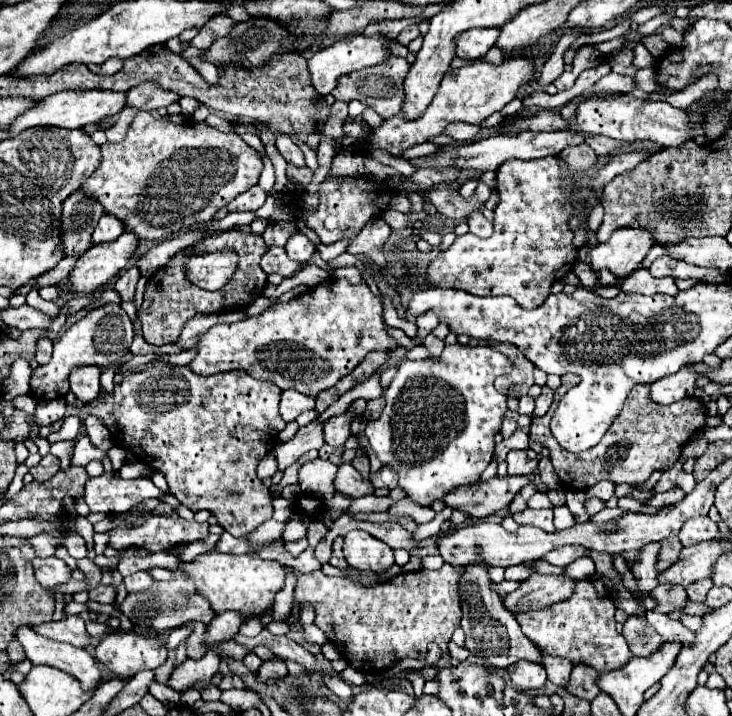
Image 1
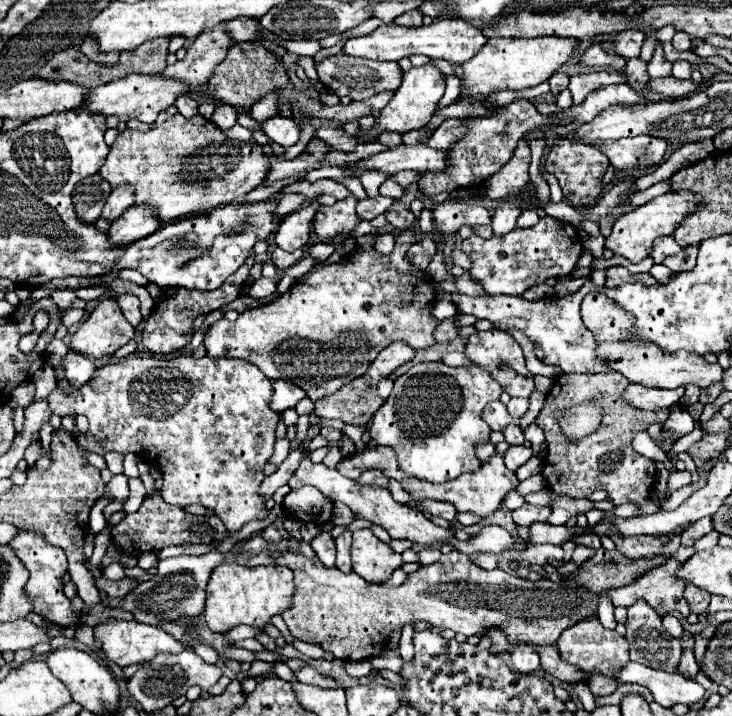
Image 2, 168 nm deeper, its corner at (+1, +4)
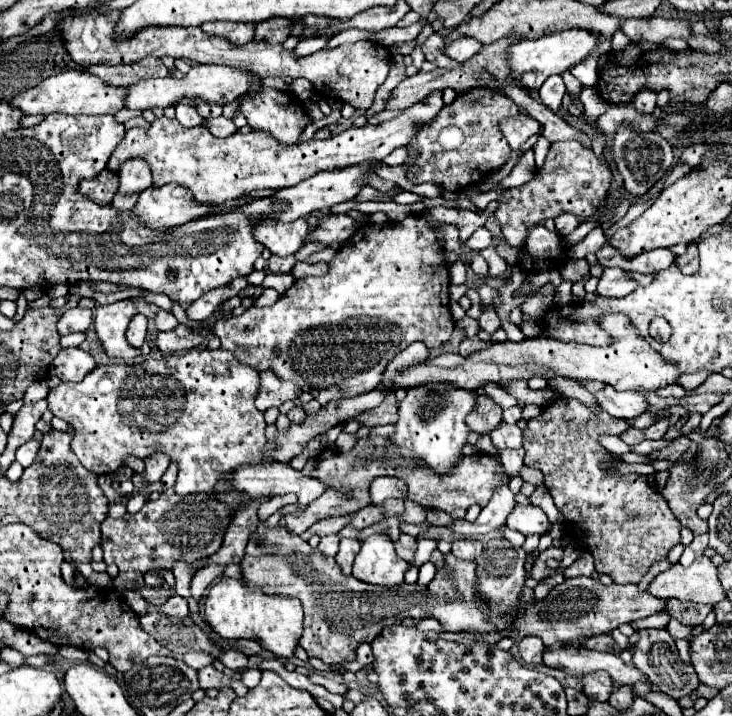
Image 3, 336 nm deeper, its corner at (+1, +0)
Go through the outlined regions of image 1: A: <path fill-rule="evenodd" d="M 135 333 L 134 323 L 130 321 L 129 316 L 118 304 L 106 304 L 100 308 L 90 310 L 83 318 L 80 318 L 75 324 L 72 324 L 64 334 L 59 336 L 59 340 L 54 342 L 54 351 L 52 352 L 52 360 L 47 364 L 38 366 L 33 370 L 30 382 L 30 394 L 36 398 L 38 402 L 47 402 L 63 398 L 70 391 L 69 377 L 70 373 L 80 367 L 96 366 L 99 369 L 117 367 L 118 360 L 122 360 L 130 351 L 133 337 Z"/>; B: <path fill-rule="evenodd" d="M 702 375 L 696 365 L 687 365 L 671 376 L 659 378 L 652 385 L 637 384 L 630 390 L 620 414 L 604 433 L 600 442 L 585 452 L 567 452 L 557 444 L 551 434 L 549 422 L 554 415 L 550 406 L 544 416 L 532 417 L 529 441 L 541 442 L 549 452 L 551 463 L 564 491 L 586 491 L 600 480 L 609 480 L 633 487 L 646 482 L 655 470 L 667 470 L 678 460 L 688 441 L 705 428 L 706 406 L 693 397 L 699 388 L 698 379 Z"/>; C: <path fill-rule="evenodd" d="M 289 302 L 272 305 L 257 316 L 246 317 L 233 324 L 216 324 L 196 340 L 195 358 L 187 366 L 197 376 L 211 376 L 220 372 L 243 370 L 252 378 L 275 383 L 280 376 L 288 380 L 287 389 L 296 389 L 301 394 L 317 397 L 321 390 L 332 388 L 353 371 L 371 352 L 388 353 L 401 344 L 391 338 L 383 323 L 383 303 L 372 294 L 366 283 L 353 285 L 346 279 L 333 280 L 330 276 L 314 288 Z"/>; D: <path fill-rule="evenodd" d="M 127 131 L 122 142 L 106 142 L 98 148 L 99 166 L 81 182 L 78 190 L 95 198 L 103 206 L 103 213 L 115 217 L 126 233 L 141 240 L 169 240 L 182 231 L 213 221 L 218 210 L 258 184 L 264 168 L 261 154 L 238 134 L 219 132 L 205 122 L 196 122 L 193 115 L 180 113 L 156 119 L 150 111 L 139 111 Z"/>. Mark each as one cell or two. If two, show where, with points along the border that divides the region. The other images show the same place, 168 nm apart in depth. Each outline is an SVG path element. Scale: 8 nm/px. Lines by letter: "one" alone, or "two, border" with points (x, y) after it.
A: one
B: two, border (650, 385), (649, 395), (659, 403), (668, 404), (682, 397), (692, 397)
C: one
D: one

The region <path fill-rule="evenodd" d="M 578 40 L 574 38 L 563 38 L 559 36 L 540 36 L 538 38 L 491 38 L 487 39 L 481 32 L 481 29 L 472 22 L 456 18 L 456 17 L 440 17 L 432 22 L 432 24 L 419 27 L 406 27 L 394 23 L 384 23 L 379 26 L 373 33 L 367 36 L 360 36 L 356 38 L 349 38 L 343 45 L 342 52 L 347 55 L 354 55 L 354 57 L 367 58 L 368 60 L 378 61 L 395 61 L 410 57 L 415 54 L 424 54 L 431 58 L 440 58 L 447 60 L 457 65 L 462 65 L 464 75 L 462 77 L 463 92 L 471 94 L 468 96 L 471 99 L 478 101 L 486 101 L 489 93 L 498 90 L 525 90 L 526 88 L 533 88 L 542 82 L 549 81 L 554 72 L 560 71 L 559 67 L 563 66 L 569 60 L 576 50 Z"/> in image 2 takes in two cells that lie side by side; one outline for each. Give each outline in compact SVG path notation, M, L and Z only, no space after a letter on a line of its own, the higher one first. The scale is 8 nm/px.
M440 17L432 24L419 27L406 27L394 23L384 23L367 36L349 38L343 45L342 52L354 57L368 60L395 61L415 54L424 54L431 58L440 58L457 65L469 62L471 58L484 48L488 42L481 29L472 22L456 17Z
M540 36L538 38L491 38L484 48L469 60L462 64L464 75L462 77L463 92L471 94L468 96L471 99L478 101L486 101L489 93L498 90L525 90L526 88L533 88L542 82L549 81L554 72L560 71L559 67L563 66L569 60L576 50L578 40L574 38L563 38L559 36Z

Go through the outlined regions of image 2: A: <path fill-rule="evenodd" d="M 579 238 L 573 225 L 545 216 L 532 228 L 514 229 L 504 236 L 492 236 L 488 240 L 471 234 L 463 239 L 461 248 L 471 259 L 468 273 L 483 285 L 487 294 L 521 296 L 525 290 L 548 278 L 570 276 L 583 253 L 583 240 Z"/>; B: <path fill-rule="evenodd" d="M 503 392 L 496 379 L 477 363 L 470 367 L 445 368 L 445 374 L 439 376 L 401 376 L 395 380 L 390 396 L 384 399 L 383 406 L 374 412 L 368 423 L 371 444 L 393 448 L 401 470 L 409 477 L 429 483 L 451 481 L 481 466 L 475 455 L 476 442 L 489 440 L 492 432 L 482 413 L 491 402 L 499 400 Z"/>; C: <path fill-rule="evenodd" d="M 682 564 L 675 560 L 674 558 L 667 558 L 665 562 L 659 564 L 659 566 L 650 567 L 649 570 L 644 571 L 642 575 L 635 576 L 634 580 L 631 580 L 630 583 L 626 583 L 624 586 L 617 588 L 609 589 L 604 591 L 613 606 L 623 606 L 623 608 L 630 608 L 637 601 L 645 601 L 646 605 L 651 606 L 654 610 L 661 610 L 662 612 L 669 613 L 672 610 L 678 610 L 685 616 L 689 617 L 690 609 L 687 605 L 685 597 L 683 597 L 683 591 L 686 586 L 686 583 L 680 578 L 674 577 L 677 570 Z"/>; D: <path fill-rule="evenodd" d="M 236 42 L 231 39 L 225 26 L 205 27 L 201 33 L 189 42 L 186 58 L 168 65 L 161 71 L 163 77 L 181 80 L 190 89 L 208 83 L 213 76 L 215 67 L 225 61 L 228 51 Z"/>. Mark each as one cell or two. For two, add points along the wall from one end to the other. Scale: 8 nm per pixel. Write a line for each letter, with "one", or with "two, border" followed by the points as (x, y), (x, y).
A: one
B: one
C: one
D: one

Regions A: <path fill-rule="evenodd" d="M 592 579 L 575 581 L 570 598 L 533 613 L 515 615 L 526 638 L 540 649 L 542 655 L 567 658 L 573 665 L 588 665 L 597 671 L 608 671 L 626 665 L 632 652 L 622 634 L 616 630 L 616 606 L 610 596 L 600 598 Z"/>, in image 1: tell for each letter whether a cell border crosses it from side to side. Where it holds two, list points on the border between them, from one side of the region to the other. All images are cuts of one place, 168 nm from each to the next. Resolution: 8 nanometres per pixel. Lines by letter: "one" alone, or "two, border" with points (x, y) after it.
A: one

